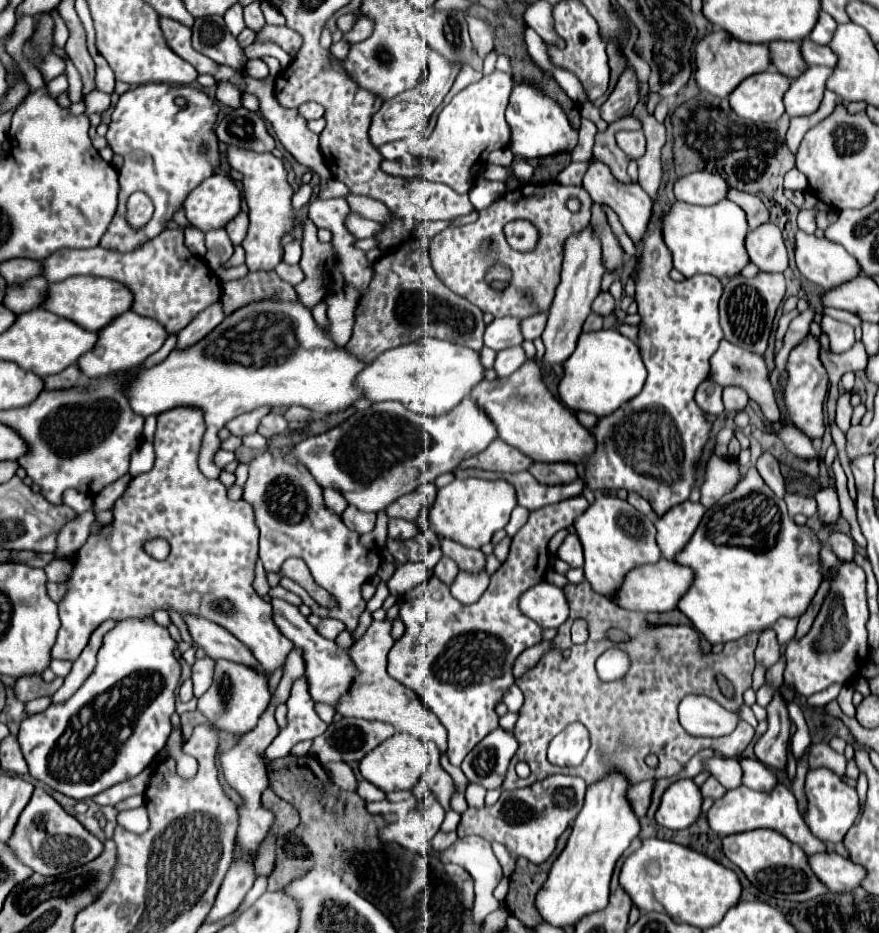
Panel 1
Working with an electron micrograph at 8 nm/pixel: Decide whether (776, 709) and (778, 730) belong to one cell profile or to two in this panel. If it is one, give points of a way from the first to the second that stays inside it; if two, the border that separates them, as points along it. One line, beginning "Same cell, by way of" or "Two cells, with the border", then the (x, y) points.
Same cell, by way of (776, 729)

